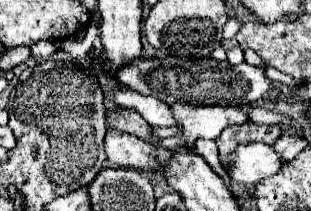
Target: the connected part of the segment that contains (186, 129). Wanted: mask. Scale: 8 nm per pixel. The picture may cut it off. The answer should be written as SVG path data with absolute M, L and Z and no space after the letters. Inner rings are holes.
M179 104L179 106L171 106L171 110L179 120L179 128L183 128L183 132L173 138L159 139L153 143L156 148L169 148L169 150L173 146L193 148L197 138L215 140L227 126L249 122L247 112L231 106L223 108L223 106Z

